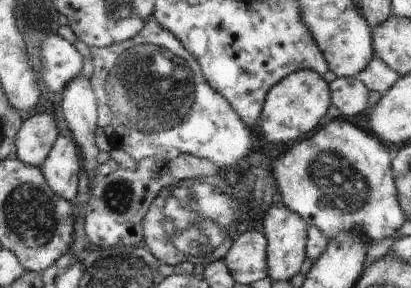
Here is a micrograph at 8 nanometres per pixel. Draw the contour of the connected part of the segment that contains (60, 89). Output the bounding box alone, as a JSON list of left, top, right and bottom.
[41,34,85,95]

